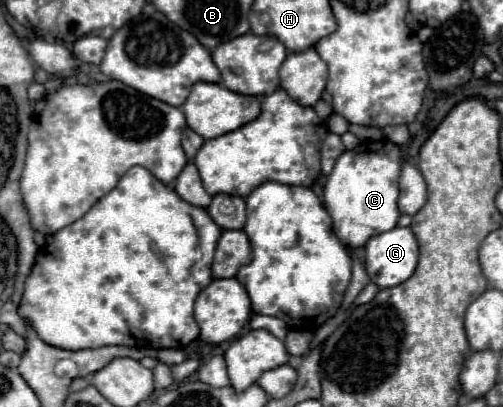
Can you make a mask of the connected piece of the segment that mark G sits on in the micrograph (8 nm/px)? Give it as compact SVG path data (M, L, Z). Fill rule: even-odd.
M394 227L366 243L366 273L380 289L404 283L416 263L418 243L410 227Z

